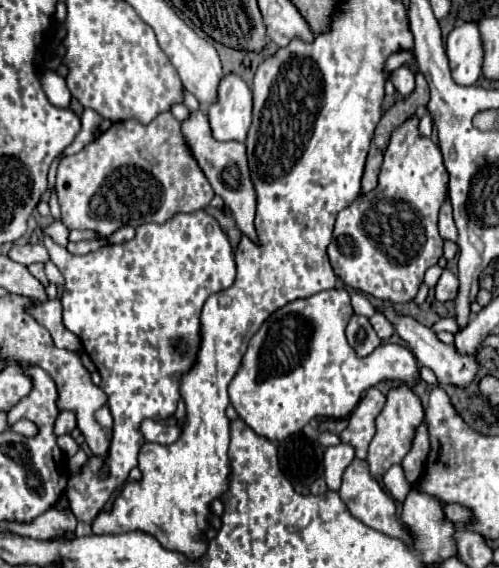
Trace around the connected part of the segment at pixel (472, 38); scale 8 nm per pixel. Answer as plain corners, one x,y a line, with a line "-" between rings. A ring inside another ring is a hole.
463,22
457,28
453,28
453,32
447,36
447,42
445,42
445,54
447,54
447,60
449,60
449,68
451,68
453,80
459,86
475,84
479,80
479,76
481,76
479,66
483,62
483,44
479,42
477,24
475,22

